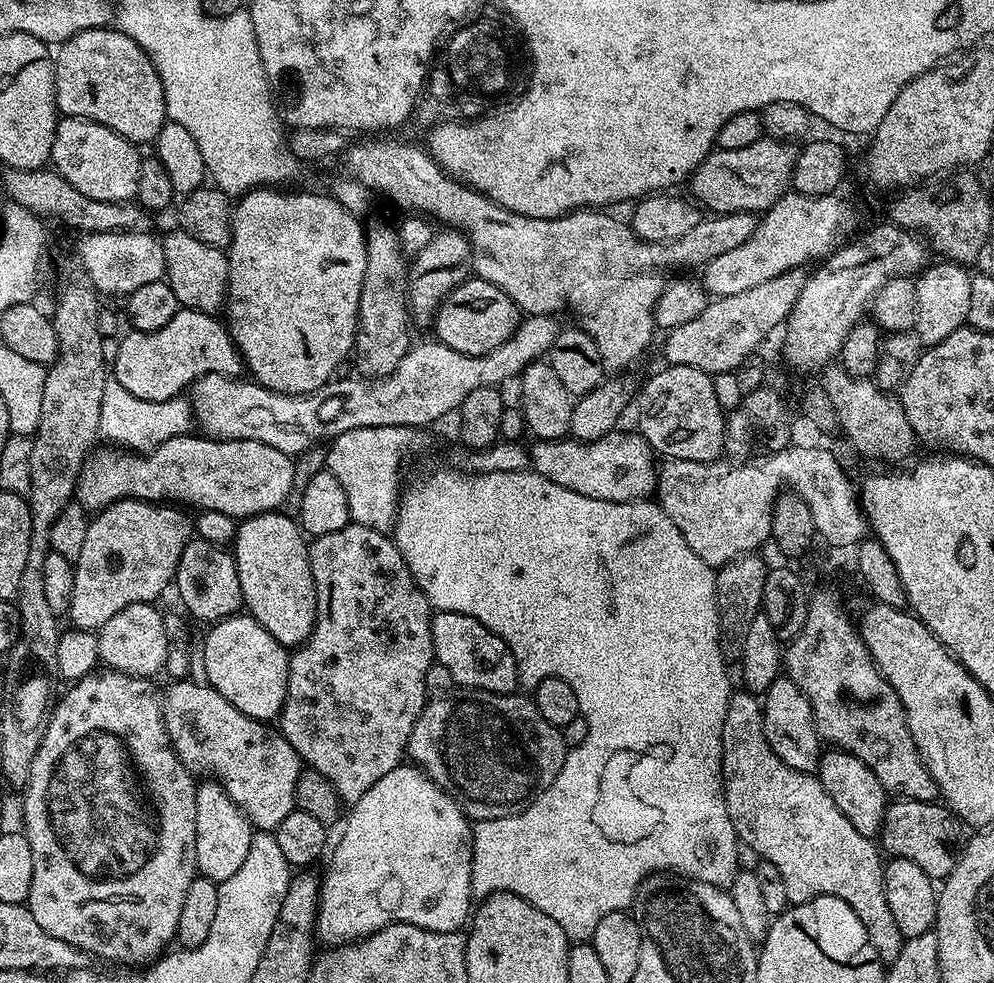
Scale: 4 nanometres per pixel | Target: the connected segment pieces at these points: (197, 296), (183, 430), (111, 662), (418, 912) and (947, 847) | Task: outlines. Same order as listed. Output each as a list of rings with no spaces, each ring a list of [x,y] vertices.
[[[175,230],[162,236],[166,270],[170,290],[174,292],[180,308],[193,308],[199,312],[216,314],[225,307],[228,295],[228,253],[225,249],[206,246],[183,230]]]
[[[110,378],[106,382],[100,415],[100,436],[108,439],[105,441],[109,445],[119,446],[137,454],[147,454],[170,438],[191,433],[193,428],[192,406],[187,399],[150,402],[134,398],[134,394],[130,394],[130,390],[126,390],[126,386],[122,386],[115,378]]]
[[[146,603],[146,604],[136,604],[134,606],[126,606],[126,610],[118,610],[118,614],[114,614],[114,618],[110,618],[110,622],[106,622],[105,624],[100,627],[98,630],[98,650],[100,651],[100,664],[107,666],[111,671],[113,672],[125,672],[126,674],[130,674],[131,676],[143,676],[145,678],[152,678],[155,677],[155,672],[158,672],[158,674],[164,672],[164,663],[166,662],[166,650],[168,649],[168,635],[166,634],[166,626],[164,625],[164,612],[161,611],[161,609],[158,608],[155,603]]]
[[[402,762],[394,770],[390,770],[390,774],[386,774],[386,778],[378,778],[378,782],[374,782],[374,786],[370,786],[370,790],[366,790],[366,794],[362,794],[362,798],[358,798],[358,802],[351,805],[352,812],[343,821],[344,833],[340,836],[340,841],[331,849],[330,855],[327,857],[328,869],[322,872],[320,881],[320,909],[316,915],[316,936],[324,939],[328,946],[339,946],[342,944],[351,944],[357,940],[364,940],[370,934],[374,934],[378,930],[382,930],[391,924],[413,924],[414,926],[422,926],[426,930],[434,930],[435,932],[459,932],[469,923],[470,917],[474,912],[474,893],[472,890],[472,824],[467,816],[465,816],[460,805],[448,795],[444,789],[439,788],[429,776],[416,767],[411,762]]]
[[[897,799],[889,803],[888,809],[884,811],[884,824],[880,828],[879,843],[884,843],[883,851],[892,858],[906,858],[906,862],[915,862],[921,870],[934,882],[943,882],[950,875],[956,865],[956,857],[962,851],[962,836],[960,840],[960,828],[957,817],[943,803],[930,800],[906,800]]]

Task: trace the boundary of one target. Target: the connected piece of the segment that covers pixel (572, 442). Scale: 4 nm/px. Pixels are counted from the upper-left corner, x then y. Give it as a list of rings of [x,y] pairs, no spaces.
[[[639,431],[607,432],[602,438],[587,442],[575,438],[563,440],[536,440],[530,448],[530,464],[542,478],[550,482],[558,482],[558,486],[566,486],[566,490],[574,490],[574,494],[586,494],[586,498],[598,498],[606,502],[630,502],[631,500],[647,500],[658,488],[658,460],[646,438]]]

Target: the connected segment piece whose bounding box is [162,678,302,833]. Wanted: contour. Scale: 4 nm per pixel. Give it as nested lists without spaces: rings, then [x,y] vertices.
[[[185,678],[175,681],[171,686],[173,688],[169,690],[168,697],[163,697],[162,707],[164,725],[177,758],[197,777],[211,778],[221,784],[232,801],[248,815],[253,829],[275,833],[282,818],[286,818],[286,814],[296,808],[296,787],[302,771],[302,761],[294,746],[290,746],[288,739],[271,723],[242,714],[242,710],[226,702],[218,690],[209,688],[207,684],[196,685],[194,681]]]

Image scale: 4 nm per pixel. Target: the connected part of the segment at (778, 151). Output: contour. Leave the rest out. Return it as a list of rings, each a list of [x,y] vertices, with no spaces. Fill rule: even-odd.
[[[762,138],[742,150],[713,150],[690,177],[691,199],[705,209],[708,207],[707,211],[712,214],[763,214],[792,188],[797,151],[795,143],[771,138]]]

